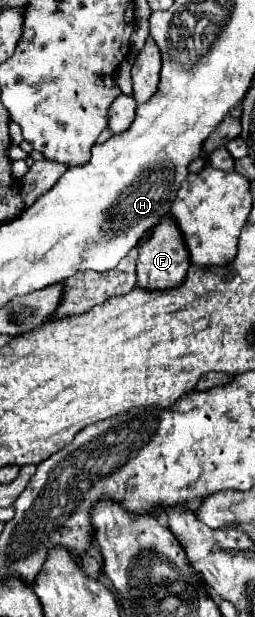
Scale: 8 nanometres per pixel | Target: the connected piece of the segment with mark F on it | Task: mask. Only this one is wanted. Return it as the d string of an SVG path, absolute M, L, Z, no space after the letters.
M165 217L139 245L139 259L137 259L137 287L147 289L147 291L167 291L179 287L189 269L189 259L187 259L187 249L183 249L183 237L179 237L179 229L175 229L175 223Z

